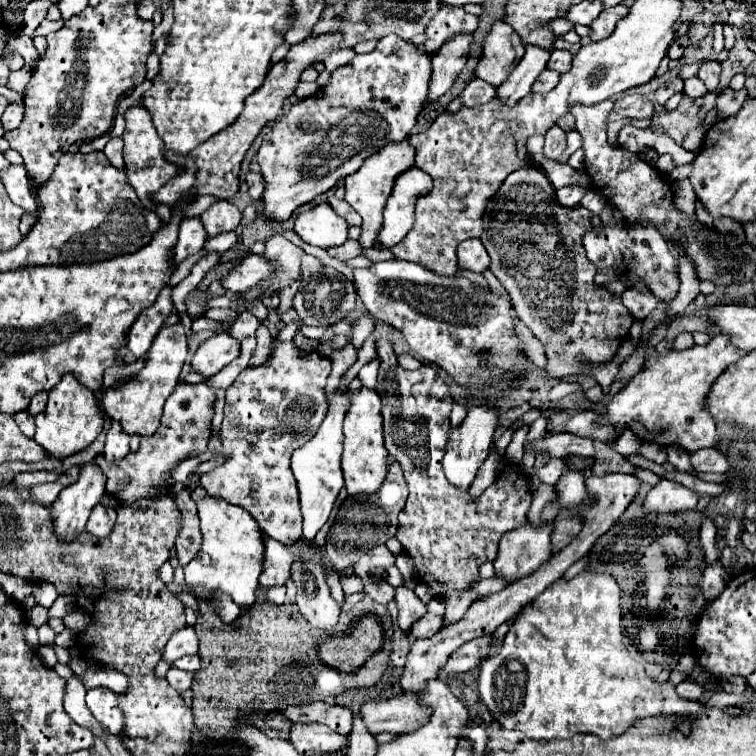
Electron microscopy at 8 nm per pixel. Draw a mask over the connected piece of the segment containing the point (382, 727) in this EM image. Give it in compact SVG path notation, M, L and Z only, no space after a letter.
M415 694L367 700L361 706L361 716L373 736L379 732L413 732L413 728L429 720L429 712L417 704Z

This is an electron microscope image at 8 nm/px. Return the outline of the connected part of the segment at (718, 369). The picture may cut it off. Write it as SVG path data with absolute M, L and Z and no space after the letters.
M717 334L715 338L711 338L709 344L705 346L691 346L683 352L667 352L663 356L657 356L651 352L647 364L645 364L645 370L639 372L619 394L613 396L613 400L607 404L605 408L605 414L603 414L603 424L609 422L615 426L615 432L617 436L629 428L633 430L641 440L645 442L657 442L661 446L669 446L669 444L675 444L675 446L681 446L685 448L687 452L693 452L693 450L701 450L701 448L709 448L709 446L715 446L717 442L717 432L715 432L715 424L713 424L713 418L701 408L701 400L705 398L705 394L709 392L713 380L733 362L737 362L745 352L739 350L731 338L727 334Z

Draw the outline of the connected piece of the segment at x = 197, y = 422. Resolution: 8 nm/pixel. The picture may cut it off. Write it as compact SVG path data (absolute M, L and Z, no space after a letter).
M241 312L239 318L233 322L229 334L241 342L241 352L237 360L233 360L229 366L225 366L221 372L213 374L207 382L201 384L177 384L173 394L165 402L165 412L161 426L153 436L143 436L139 450L129 452L121 460L105 460L101 454L95 456L95 464L101 468L101 472L107 476L105 490L121 504L137 504L141 500L157 500L163 496L173 496L173 484L167 482L171 476L171 470L189 458L191 454L199 454L207 450L209 438L211 438L211 418L215 414L215 392L227 390L229 384L239 376L239 372L249 364L249 358L255 350L255 330L259 326L259 320L249 312Z

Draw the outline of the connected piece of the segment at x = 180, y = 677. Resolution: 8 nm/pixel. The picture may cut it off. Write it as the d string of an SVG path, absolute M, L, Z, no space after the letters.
M175 666L169 668L167 672L167 682L177 690L177 692L185 692L191 688L191 682L193 682L193 674L191 672L185 672L185 670L179 670Z

